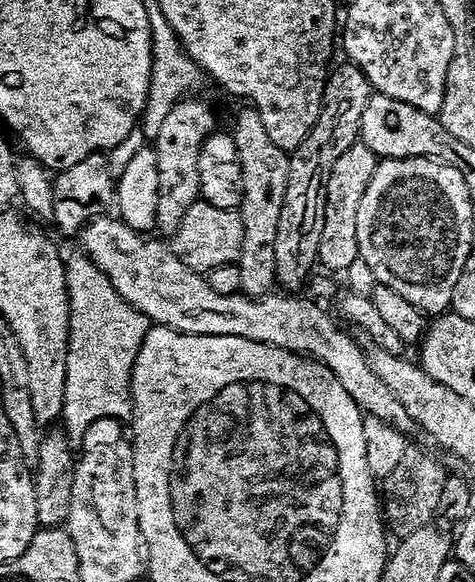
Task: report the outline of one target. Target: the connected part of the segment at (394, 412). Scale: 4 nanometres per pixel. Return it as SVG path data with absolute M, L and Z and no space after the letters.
M109 217L92 218L85 225L79 234L80 249L105 273L107 280L111 280L115 292L119 292L127 304L146 314L150 323L188 334L243 336L247 340L304 354L322 362L366 415L379 416L402 432L414 429L407 408L391 396L391 388L387 388L369 367L366 351L361 351L360 344L347 331L337 327L336 320L321 307L324 305L309 296L297 298L301 296L293 292L270 292L261 298L215 292L206 275L187 268L187 264L175 256L172 245L152 242L149 236L131 228L120 217Z

